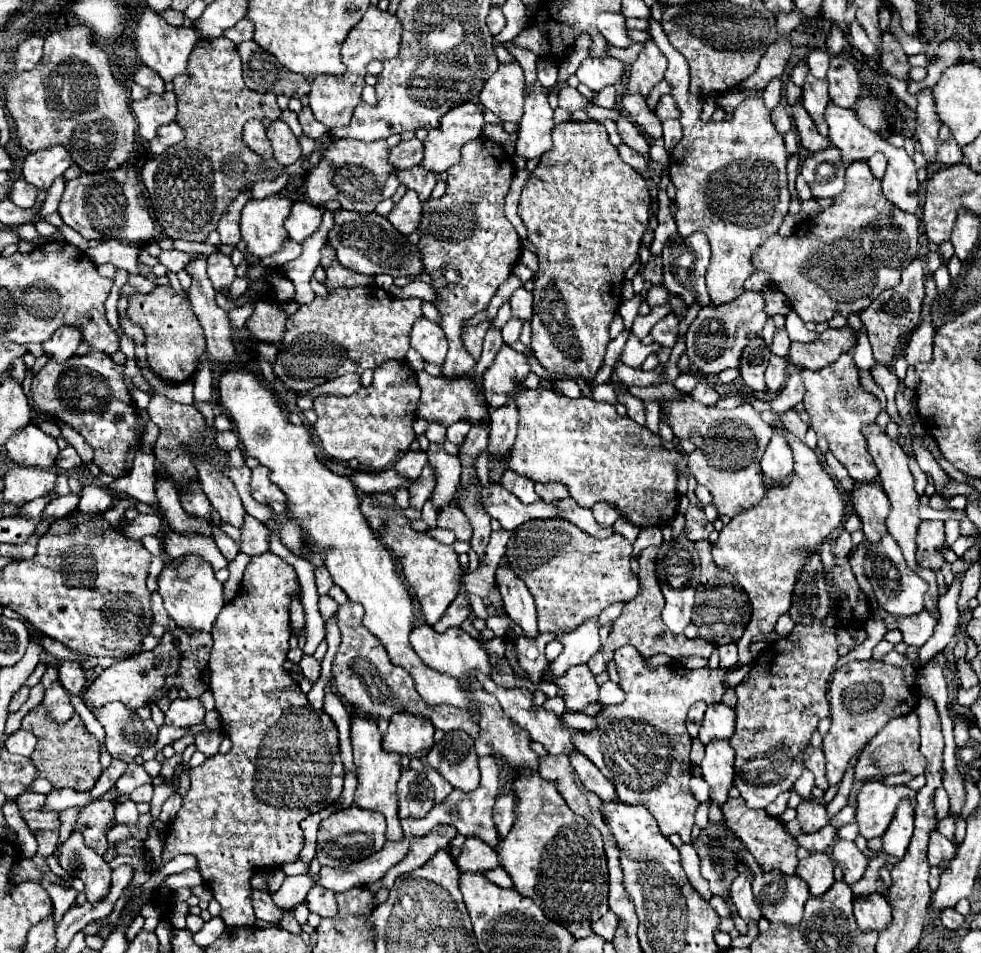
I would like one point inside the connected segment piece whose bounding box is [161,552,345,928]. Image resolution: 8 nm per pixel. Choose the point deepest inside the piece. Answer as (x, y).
(241, 815)

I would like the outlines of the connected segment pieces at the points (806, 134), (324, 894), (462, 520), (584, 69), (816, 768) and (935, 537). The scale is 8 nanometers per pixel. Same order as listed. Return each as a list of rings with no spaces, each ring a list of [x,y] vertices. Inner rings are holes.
[[[795,104],[791,108],[791,114],[793,114],[793,120],[795,120],[795,128],[797,128],[797,134],[799,134],[799,142],[805,150],[809,152],[819,152],[819,150],[825,150],[831,146],[829,138],[823,138],[817,128],[813,126],[813,120],[809,118],[809,114],[805,114],[805,108],[799,104]]]
[[[317,886],[317,890],[311,890],[307,894],[307,900],[305,900],[309,912],[315,912],[319,914],[321,918],[331,918],[337,914],[337,902],[335,902],[335,892],[331,890],[321,890]]]
[[[445,506],[437,514],[437,526],[453,530],[457,534],[457,540],[463,540],[463,542],[469,542],[473,536],[473,528],[471,528],[467,516],[455,506]]]
[[[585,58],[577,70],[577,78],[581,84],[591,90],[601,90],[619,82],[623,76],[623,62],[615,58]]]
[[[811,744],[803,752],[803,764],[815,774],[815,784],[823,790],[827,790],[827,778],[825,778],[825,758],[821,748],[813,748]]]
[[[921,522],[917,532],[917,564],[921,568],[939,570],[943,566],[941,546],[945,544],[943,522]]]

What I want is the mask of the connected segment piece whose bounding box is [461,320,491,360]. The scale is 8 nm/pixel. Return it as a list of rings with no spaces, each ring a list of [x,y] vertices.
[[[483,320],[483,322],[477,324],[477,326],[465,326],[463,332],[461,332],[463,346],[465,346],[465,350],[467,350],[475,360],[479,360],[479,356],[481,356],[483,338],[485,338],[485,332],[489,330],[489,326],[491,326],[491,324],[489,324],[487,320]]]

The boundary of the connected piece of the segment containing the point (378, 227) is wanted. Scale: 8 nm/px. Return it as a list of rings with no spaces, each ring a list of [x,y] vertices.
[[[349,210],[335,212],[335,224],[329,230],[329,242],[333,244],[339,262],[359,274],[389,274],[399,276],[419,276],[423,272],[423,262],[419,248],[407,240],[405,234],[393,228],[393,224],[379,214],[359,214]]]

